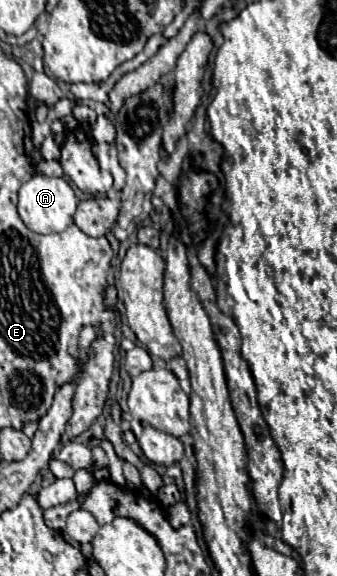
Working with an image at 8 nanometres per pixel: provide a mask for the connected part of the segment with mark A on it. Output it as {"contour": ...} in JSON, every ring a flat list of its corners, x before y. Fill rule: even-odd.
{"contour":[[35,174,29,182,25,182,19,188,17,212,25,222,25,226,37,234,63,232,69,224,73,224,75,208,77,208,77,198,65,178,49,178,43,174]]}

